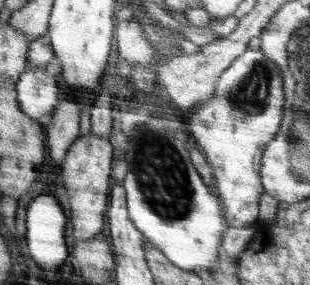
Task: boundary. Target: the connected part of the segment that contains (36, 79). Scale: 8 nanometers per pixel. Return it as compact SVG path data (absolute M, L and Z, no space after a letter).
M28 64L17 83L20 109L36 121L51 118L59 103L61 89L58 80L45 68L35 68Z

